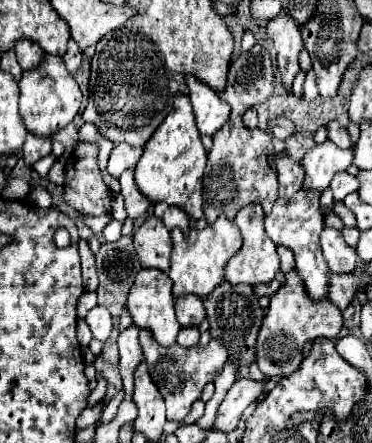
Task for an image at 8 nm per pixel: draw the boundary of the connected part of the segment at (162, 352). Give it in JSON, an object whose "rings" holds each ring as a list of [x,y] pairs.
{"rings":[[[140,331],[140,345],[144,349],[148,373],[158,387],[160,395],[166,401],[166,411],[170,421],[182,421],[196,399],[200,399],[200,393],[206,383],[212,383],[214,377],[220,373],[222,365],[226,363],[228,353],[216,353],[216,347],[190,347],[184,349],[178,343],[170,347],[162,347],[154,341],[154,337],[148,331]]]}

